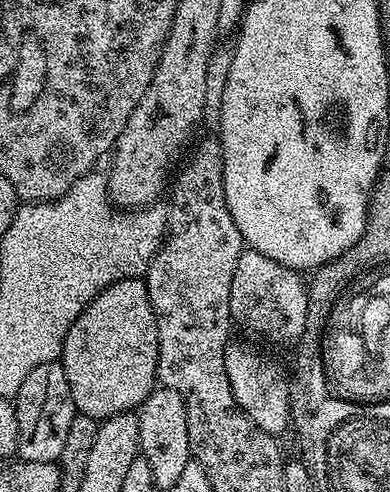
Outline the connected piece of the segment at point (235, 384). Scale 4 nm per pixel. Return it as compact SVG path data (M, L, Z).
M229 342L224 351L224 361L232 393L241 410L252 419L254 426L258 426L258 430L266 430L266 434L277 438L283 437L292 416L292 400L288 397L288 380L283 370L252 344Z

